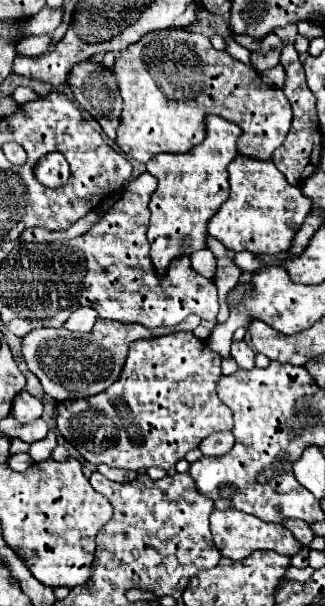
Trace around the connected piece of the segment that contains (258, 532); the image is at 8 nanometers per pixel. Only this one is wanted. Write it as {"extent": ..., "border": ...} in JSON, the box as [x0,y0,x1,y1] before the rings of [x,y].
{"extent":[211,510,301,560],"border":[[[213,510],[211,514],[211,534],[213,540],[217,544],[217,548],[221,550],[223,556],[231,558],[231,560],[243,560],[247,558],[251,552],[255,550],[273,550],[285,556],[295,556],[301,550],[299,540],[281,524],[267,524],[263,520],[259,520],[257,516],[239,512],[239,510]]]}

